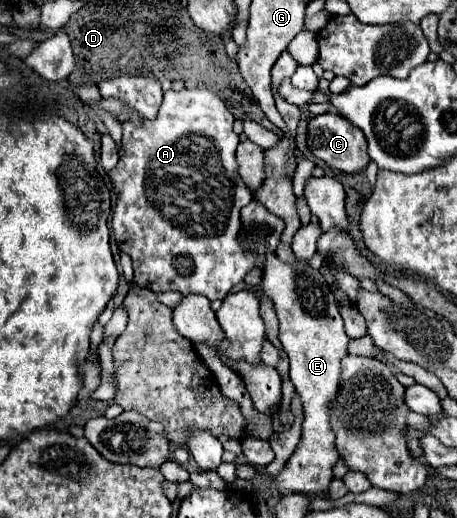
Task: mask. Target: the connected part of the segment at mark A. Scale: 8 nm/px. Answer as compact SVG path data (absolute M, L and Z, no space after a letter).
M197 88L197 90L181 90L181 92L173 92L167 90L163 94L163 102L159 108L159 114L155 120L143 120L141 126L131 126L131 124L123 124L123 140L121 140L121 158L117 162L117 166L109 172L111 184L117 192L117 206L113 210L113 232L115 232L115 240L119 244L119 250L129 254L133 260L133 282L141 288L149 288L151 292L159 294L159 292L169 292L169 290L177 290L183 296L189 294L201 294L209 300L223 300L227 296L227 292L243 280L243 276L255 268L255 254L245 254L237 242L237 232L239 232L239 210L243 206L247 206L253 198L251 198L251 190L247 190L247 184L241 180L239 176L239 166L235 162L235 150L239 144L239 136L233 134L233 114L227 110L225 102L221 98L217 98L211 90L207 88Z

